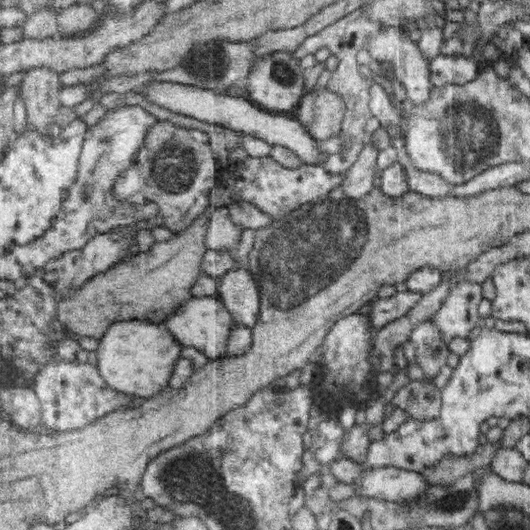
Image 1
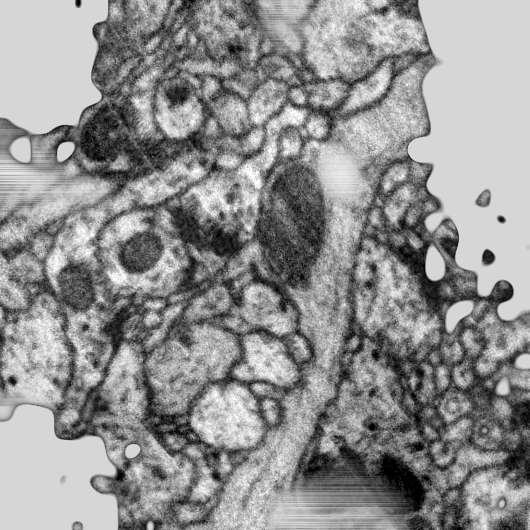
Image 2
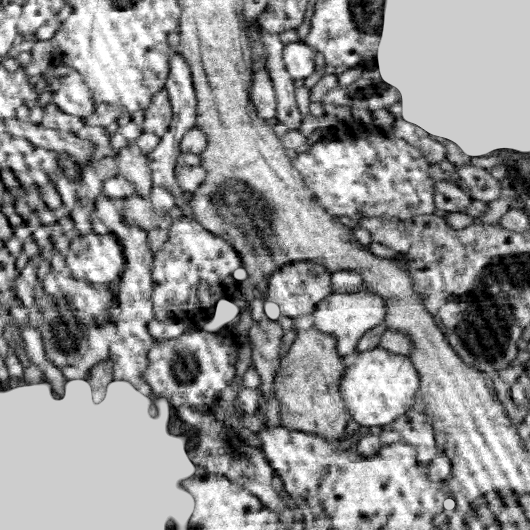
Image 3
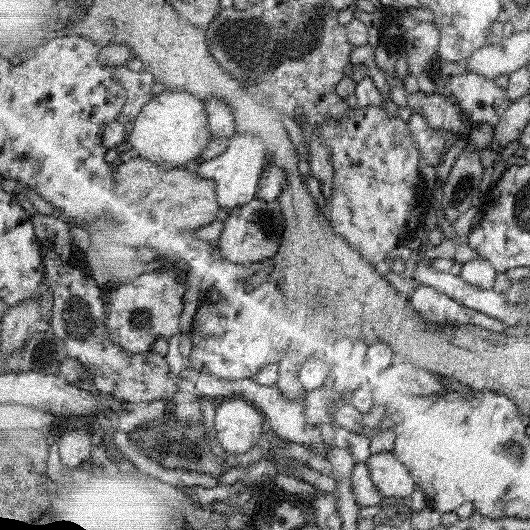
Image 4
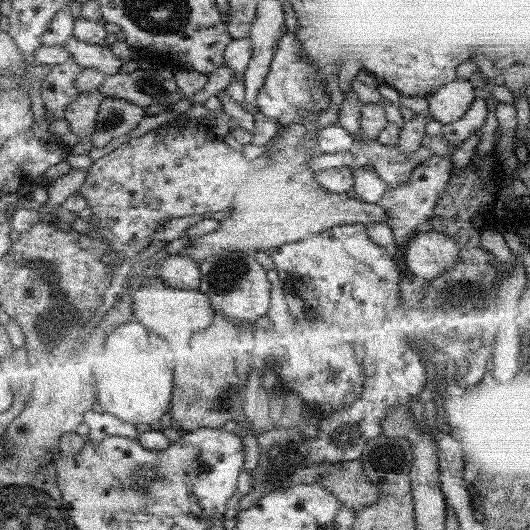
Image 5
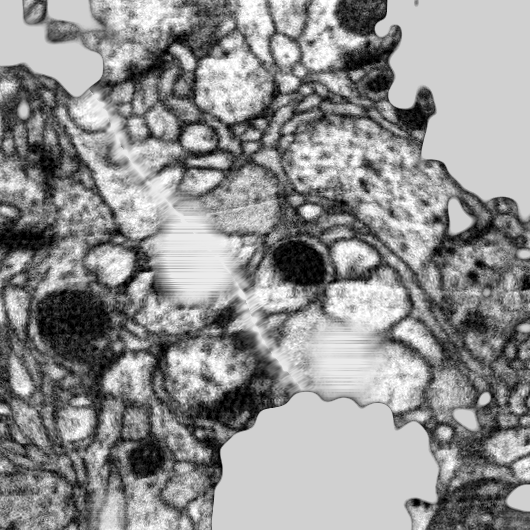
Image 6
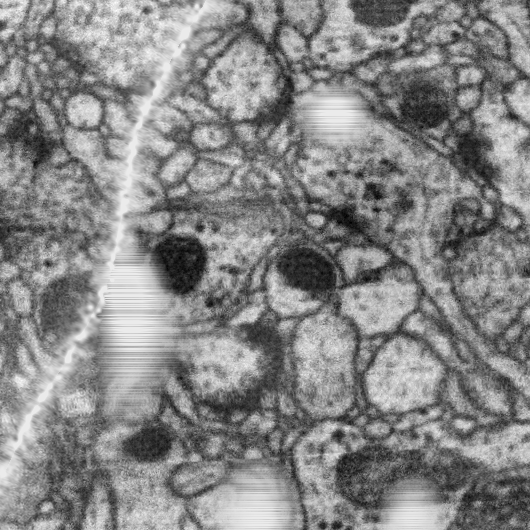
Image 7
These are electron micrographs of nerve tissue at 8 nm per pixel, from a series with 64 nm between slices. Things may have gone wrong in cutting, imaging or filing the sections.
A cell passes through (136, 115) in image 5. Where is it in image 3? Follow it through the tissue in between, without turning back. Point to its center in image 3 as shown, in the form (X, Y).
(409, 130)

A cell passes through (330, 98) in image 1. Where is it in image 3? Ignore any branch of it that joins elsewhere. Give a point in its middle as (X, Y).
(137, 211)

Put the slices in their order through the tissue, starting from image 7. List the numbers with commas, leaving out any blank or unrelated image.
7, 6, 5, 4, 3, 2, 1

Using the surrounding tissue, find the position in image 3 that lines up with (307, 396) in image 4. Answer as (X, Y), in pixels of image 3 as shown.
(142, 194)

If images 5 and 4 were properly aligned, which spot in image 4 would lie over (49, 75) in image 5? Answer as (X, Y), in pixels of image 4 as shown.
(494, 85)

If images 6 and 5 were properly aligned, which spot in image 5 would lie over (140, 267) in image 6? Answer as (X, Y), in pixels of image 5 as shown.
(394, 254)

